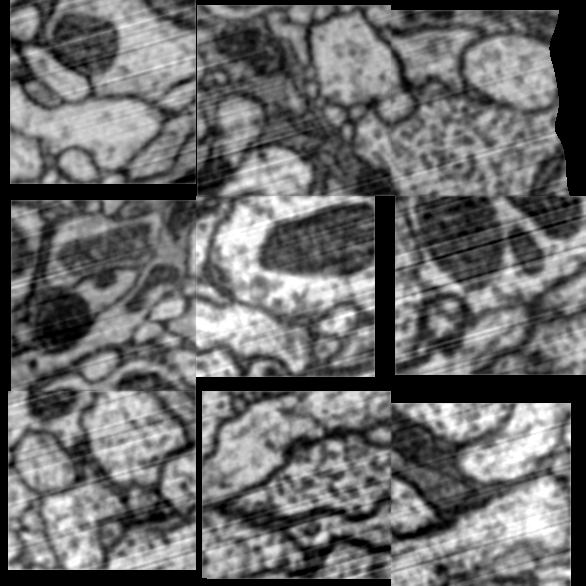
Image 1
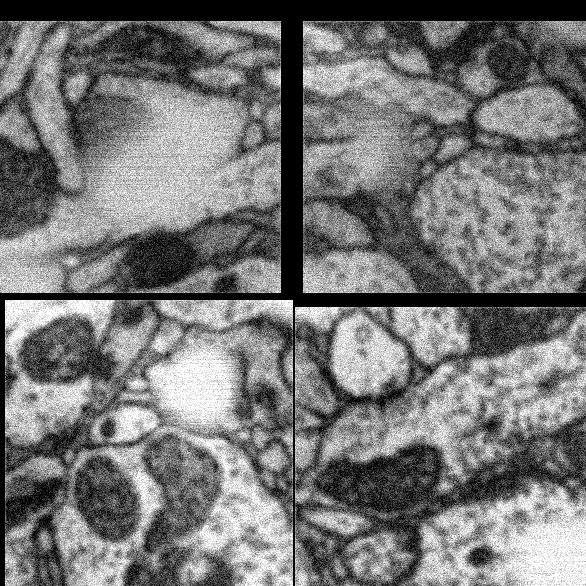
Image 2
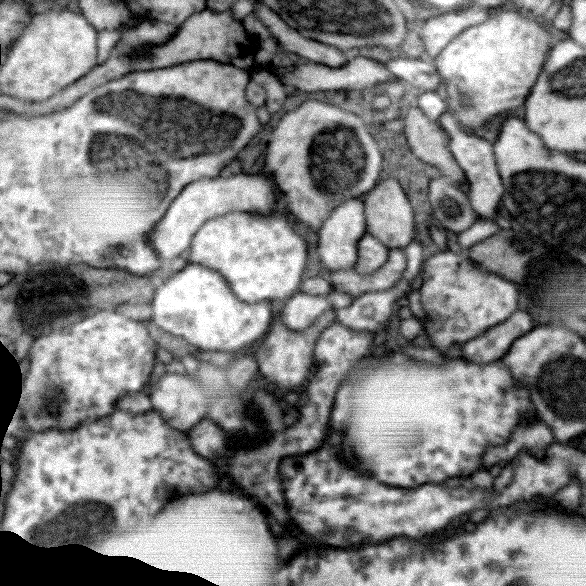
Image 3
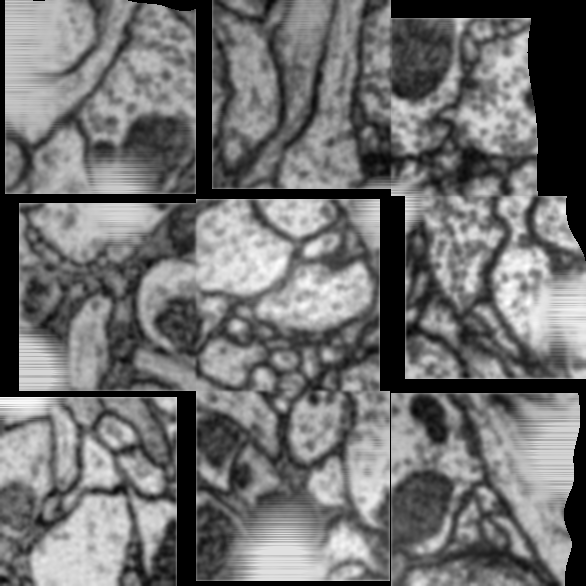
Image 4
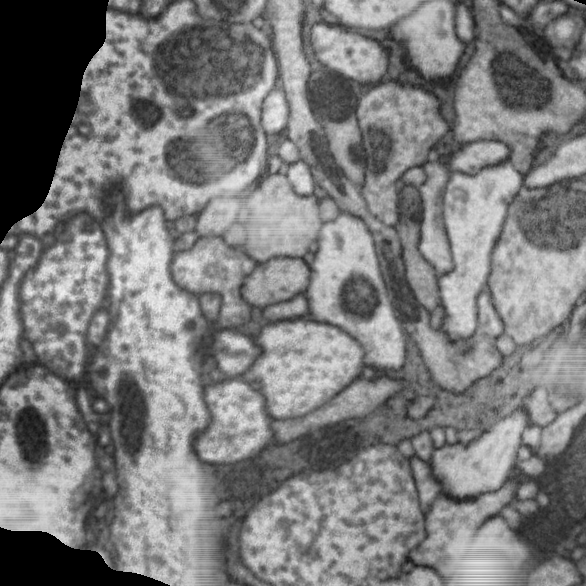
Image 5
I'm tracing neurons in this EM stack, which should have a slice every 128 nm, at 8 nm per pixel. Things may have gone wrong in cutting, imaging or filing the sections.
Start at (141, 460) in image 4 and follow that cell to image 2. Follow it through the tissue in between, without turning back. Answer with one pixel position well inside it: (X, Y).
(52, 118)

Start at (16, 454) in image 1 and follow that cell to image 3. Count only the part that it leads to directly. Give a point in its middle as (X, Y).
(388, 214)

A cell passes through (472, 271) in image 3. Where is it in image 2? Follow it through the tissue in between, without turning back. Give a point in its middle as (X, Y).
(274, 458)

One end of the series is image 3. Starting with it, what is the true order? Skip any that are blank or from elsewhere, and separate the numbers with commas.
3, 4, 1, 5, 2

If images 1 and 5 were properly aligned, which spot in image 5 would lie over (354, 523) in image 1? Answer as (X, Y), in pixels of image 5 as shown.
(23, 289)

